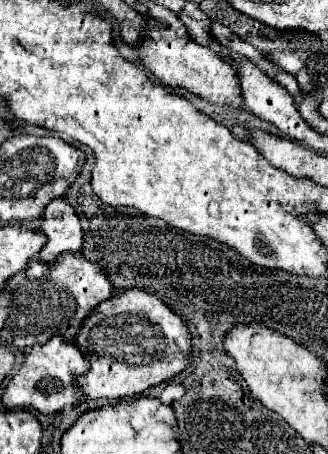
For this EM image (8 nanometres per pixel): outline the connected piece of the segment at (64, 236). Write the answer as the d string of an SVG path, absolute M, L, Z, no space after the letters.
M61 198L53 200L53 202L45 208L45 216L41 218L41 230L43 230L45 236L47 236L47 244L45 244L45 248L41 250L41 254L39 254L43 262L53 262L53 260L55 260L59 254L63 254L63 252L79 252L81 246L83 246L83 236L85 236L85 234L83 234L81 222L79 222L73 206L67 204L65 200L61 200Z

